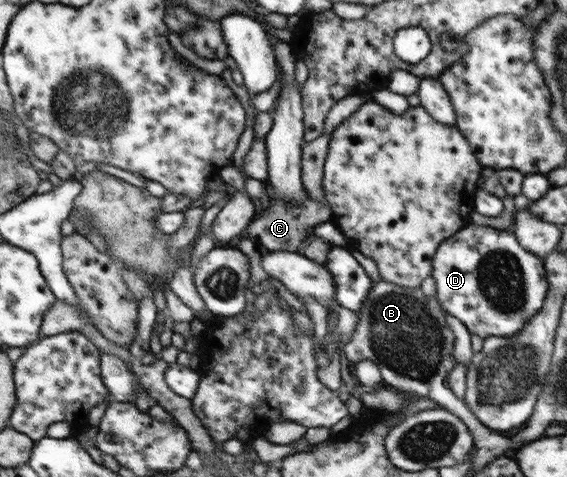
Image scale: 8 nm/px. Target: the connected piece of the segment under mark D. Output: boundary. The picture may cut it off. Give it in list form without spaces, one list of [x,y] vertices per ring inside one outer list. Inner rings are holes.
[[[469,225],[468,227],[463,227],[458,230],[457,233],[451,235],[450,238],[446,238],[444,242],[441,242],[440,248],[437,249],[436,253],[433,255],[432,266],[432,273],[429,277],[432,277],[434,280],[434,298],[440,303],[442,311],[445,311],[448,317],[455,317],[472,335],[476,335],[476,337],[480,337],[480,339],[483,340],[490,335],[500,335],[506,338],[519,333],[519,331],[525,327],[526,322],[542,309],[543,301],[545,301],[547,291],[549,291],[549,283],[545,278],[546,271],[544,268],[544,260],[534,255],[532,252],[527,252],[525,248],[517,242],[517,238],[512,231],[496,230],[490,226]]]

